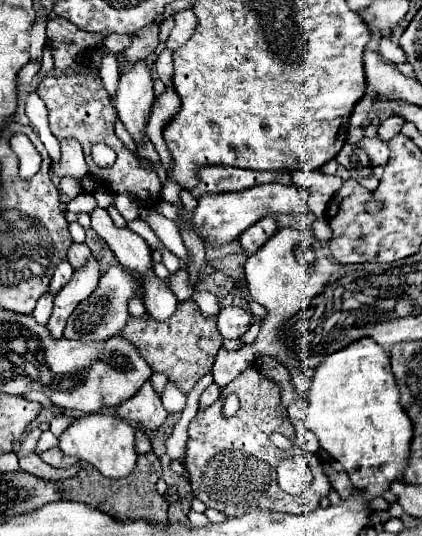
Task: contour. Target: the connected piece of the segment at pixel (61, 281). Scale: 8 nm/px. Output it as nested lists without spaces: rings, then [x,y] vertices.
[[[62,261],[58,267],[56,267],[56,271],[54,271],[54,275],[52,275],[52,281],[50,281],[50,289],[54,291],[54,293],[58,293],[68,281],[70,281],[70,277],[72,277],[72,273],[74,273],[74,269],[72,269],[72,265],[68,263],[68,261]]]

